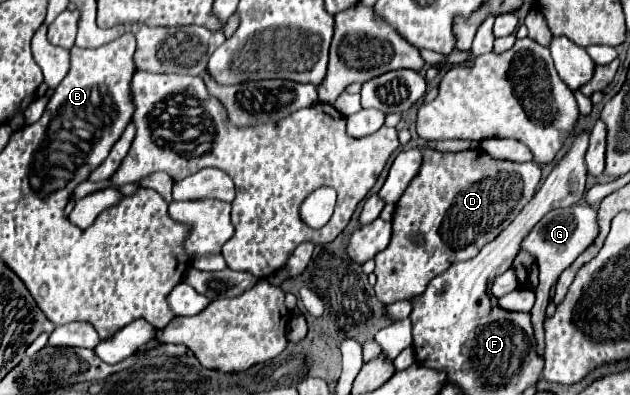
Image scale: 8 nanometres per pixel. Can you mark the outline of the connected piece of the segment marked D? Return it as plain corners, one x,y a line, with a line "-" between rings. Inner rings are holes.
427,141
419,145
419,151
423,151
423,167
419,169
419,175
411,179
407,191
401,195
395,207
391,243
387,245
385,251
375,255
375,263
377,263
375,265
375,275
377,275
375,295
383,305
389,305
401,299
411,299
423,293
429,281
445,273
455,261
467,261
473,255
477,255
481,247
489,243
491,239
495,239
515,219
515,215
531,201
541,181
541,169
533,161
511,163
507,159
493,159
481,149
441,153
437,149
431,149

